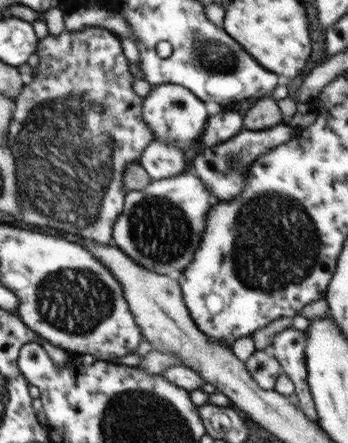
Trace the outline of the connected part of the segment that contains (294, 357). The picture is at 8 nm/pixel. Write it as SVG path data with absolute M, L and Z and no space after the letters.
M287 328L278 335L275 335L269 351L279 360L283 374L288 375L294 383L295 395L299 397L299 408L303 414L307 415L309 422L318 424L318 415L316 413L313 396L310 393L310 387L307 381L307 368L305 361L306 333L297 331L295 328Z

